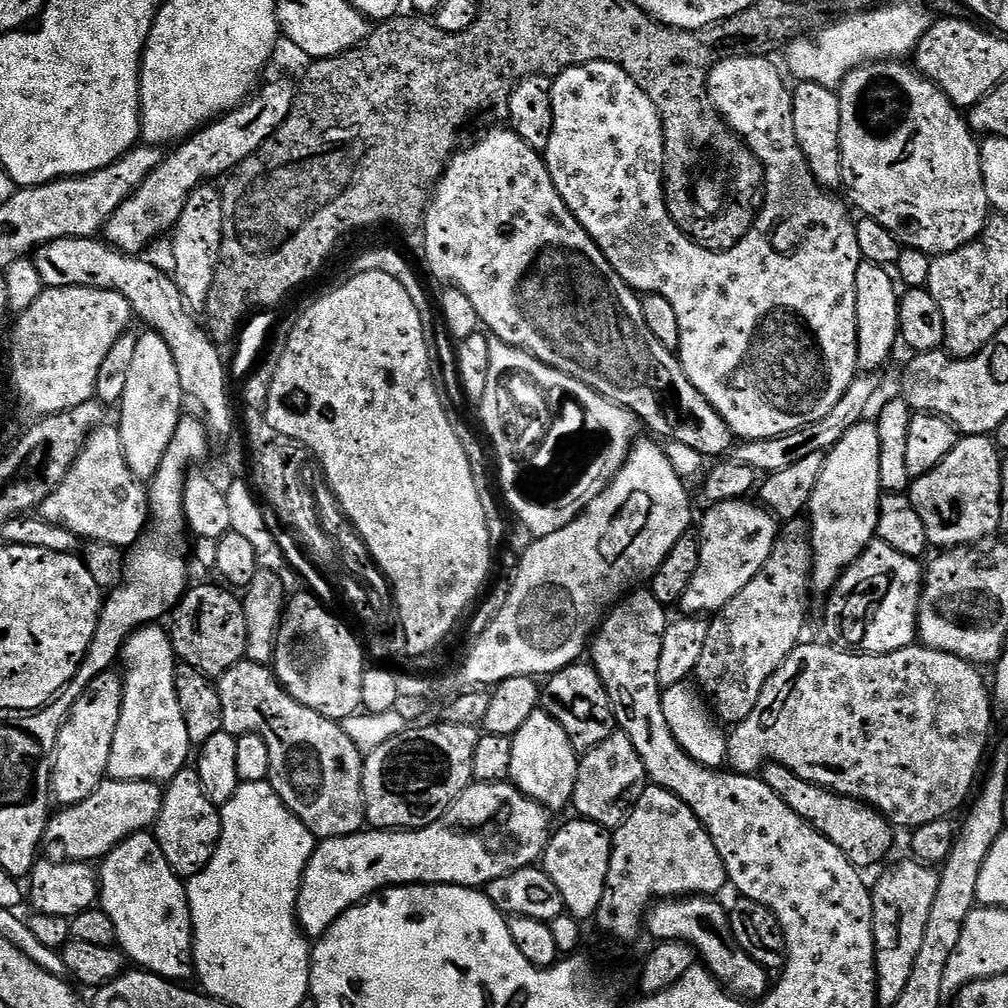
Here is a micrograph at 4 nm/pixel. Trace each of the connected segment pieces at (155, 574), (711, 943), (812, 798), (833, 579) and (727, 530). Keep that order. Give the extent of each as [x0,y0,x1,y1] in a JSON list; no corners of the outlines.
[[80,540,190,682],[646,896,770,1001],[762,764,894,870],[810,422,882,593],[678,499,778,618]]

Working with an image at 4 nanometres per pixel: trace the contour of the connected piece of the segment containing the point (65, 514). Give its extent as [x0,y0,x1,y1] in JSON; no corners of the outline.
[38,426,150,550]

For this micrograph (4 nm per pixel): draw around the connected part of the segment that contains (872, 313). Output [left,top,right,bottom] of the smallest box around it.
[858,263,900,374]

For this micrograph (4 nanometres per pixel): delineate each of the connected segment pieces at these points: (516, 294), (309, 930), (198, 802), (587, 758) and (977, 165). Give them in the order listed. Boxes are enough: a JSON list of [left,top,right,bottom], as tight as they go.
[[422,126,734,458],[296,782,554,938],[154,767,224,876],[571,730,649,830],[838,60,990,254]]

